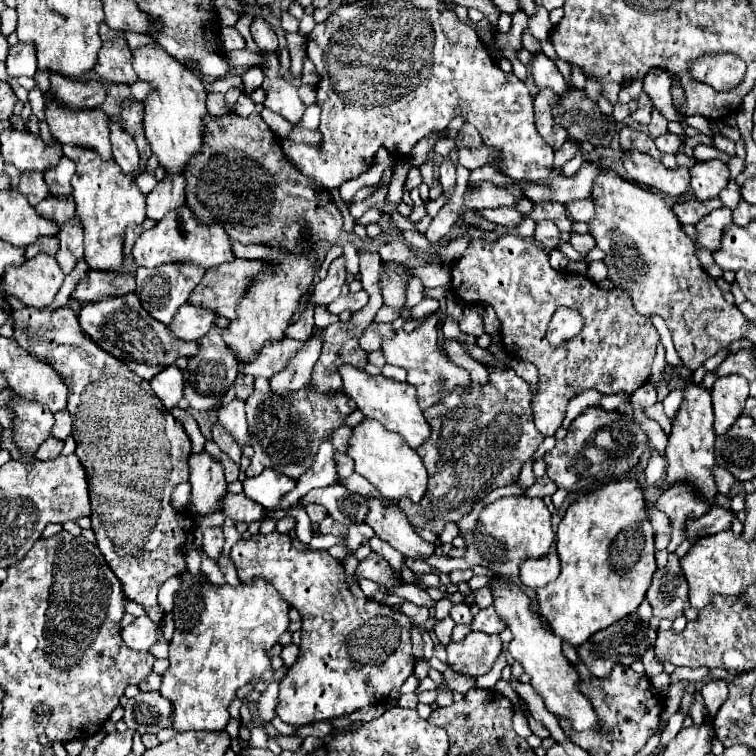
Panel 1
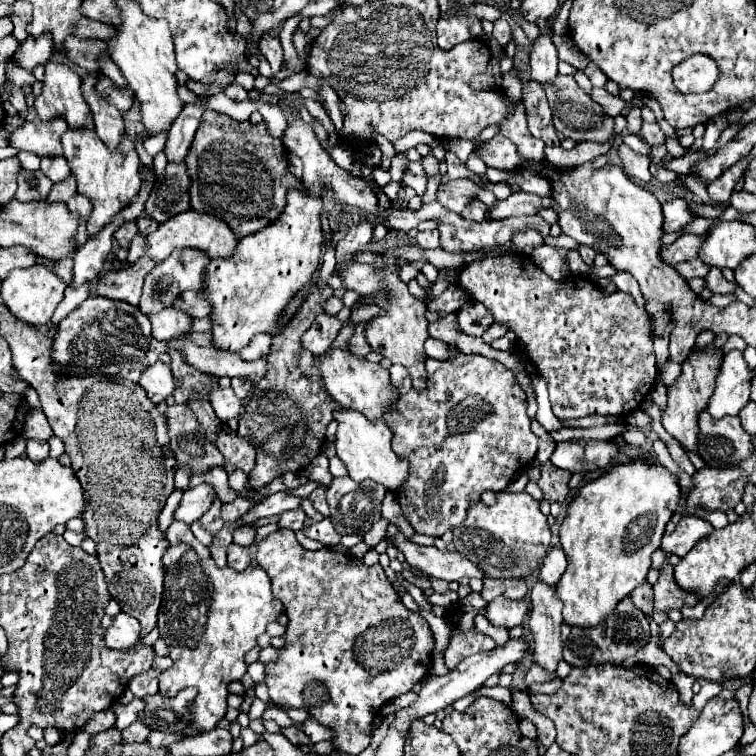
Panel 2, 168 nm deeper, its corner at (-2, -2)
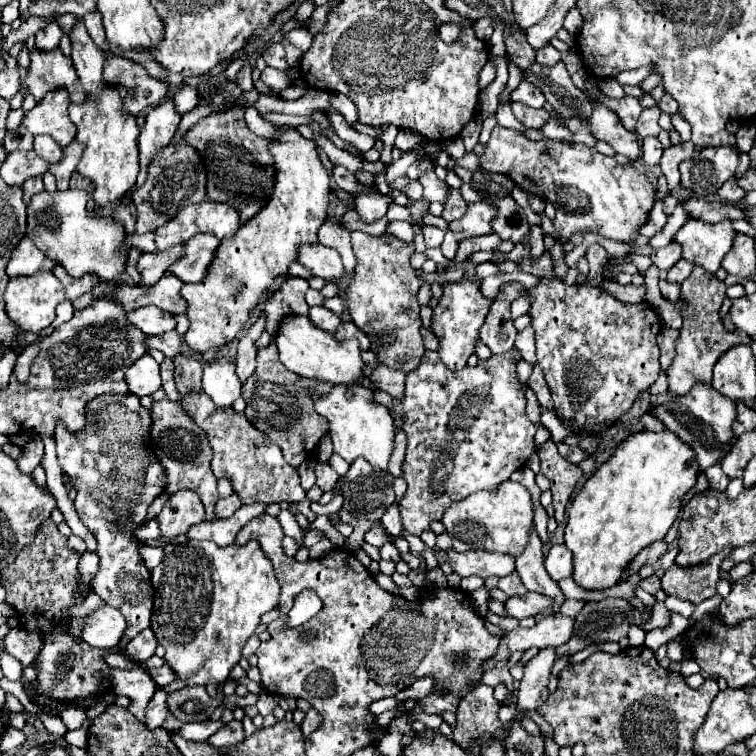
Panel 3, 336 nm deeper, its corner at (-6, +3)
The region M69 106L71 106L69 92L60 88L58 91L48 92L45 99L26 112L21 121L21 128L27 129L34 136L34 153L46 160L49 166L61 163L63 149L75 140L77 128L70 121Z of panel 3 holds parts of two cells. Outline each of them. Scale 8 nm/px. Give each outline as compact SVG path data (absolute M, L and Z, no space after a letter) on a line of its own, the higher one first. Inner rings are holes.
M60 88L48 92L45 99L25 113L21 128L27 129L34 137L47 135L62 149L75 140L77 128L69 117L71 101L69 92Z
M41 135L34 137L33 142L34 153L46 160L49 166L61 163L64 151L54 139L47 135Z

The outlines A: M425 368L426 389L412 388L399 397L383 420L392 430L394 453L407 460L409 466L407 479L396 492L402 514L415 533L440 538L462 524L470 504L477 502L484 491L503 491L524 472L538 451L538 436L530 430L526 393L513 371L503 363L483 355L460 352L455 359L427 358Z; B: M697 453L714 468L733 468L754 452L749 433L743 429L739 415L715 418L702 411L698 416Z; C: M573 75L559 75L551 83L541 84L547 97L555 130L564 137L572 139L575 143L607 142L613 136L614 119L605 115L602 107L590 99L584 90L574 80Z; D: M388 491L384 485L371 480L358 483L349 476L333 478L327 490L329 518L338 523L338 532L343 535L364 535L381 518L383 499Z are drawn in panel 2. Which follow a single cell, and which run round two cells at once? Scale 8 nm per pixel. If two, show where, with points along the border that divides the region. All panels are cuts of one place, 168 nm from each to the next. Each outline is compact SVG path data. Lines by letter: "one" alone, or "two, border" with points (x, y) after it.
A: one
B: one
C: one
D: one

